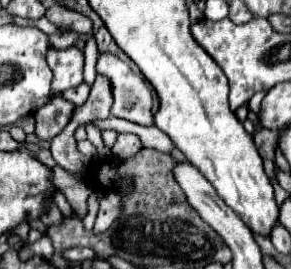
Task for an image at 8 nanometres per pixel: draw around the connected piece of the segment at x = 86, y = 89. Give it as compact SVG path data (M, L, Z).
M80 84L78 88L70 88L70 90L64 90L62 92L62 96L66 98L66 100L70 100L74 106L82 106L84 102L86 102L86 98L88 98L88 94L90 94L90 86L86 86L86 84Z

